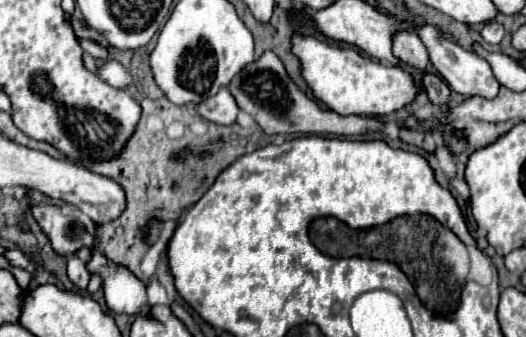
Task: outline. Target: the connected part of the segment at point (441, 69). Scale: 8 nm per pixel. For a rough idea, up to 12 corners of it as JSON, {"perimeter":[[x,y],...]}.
{"perimeter":[[420,20],[436,72],[458,94],[494,98],[490,64]]}

